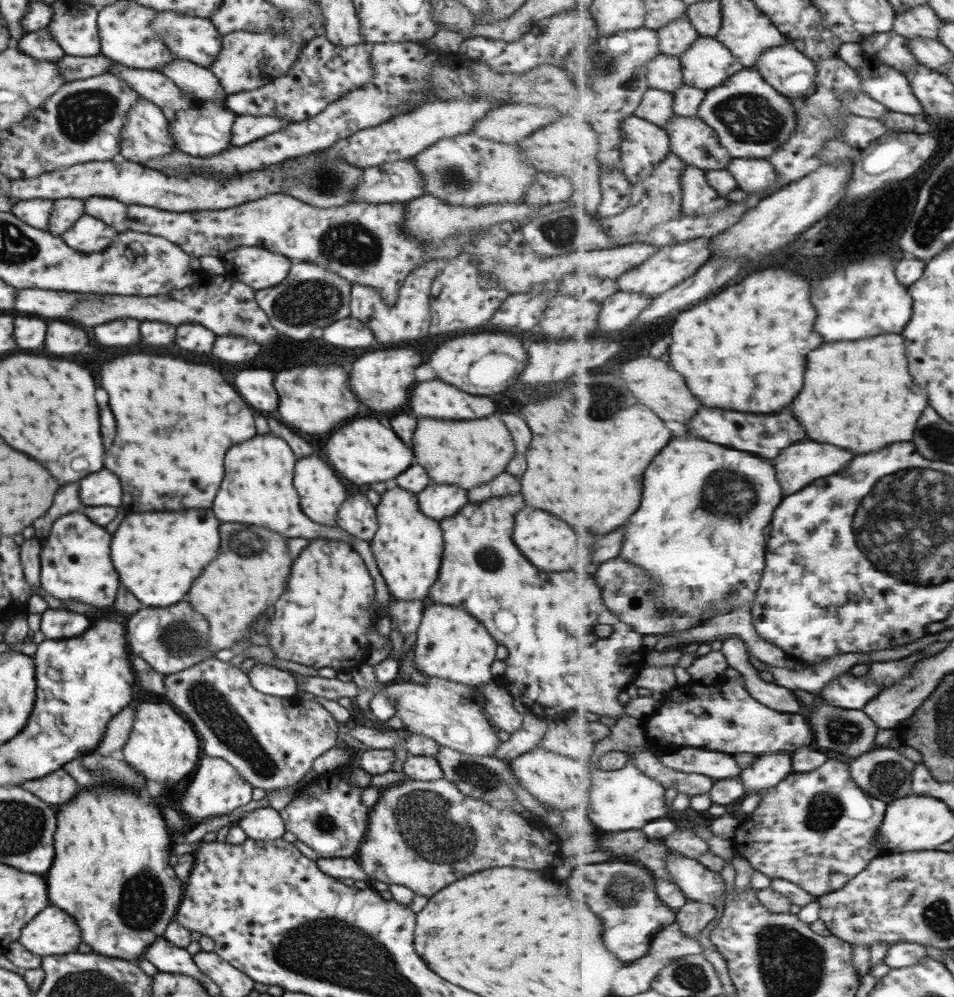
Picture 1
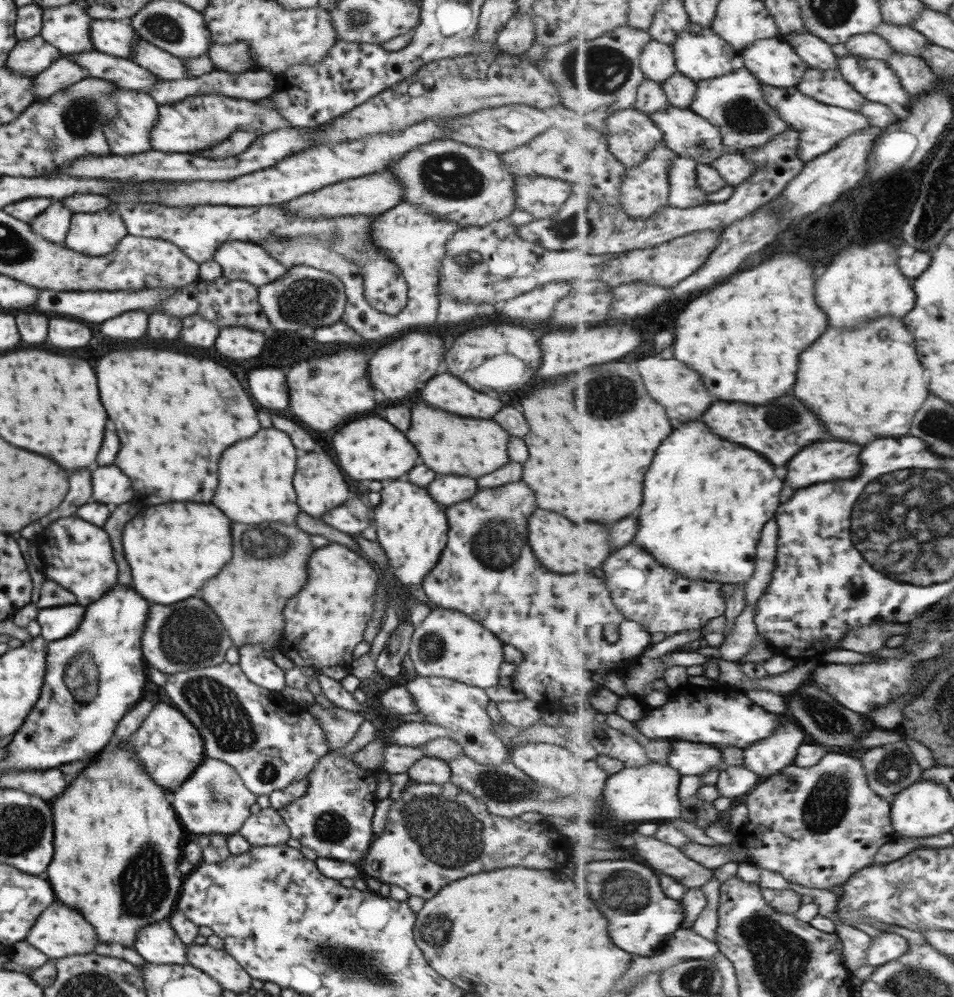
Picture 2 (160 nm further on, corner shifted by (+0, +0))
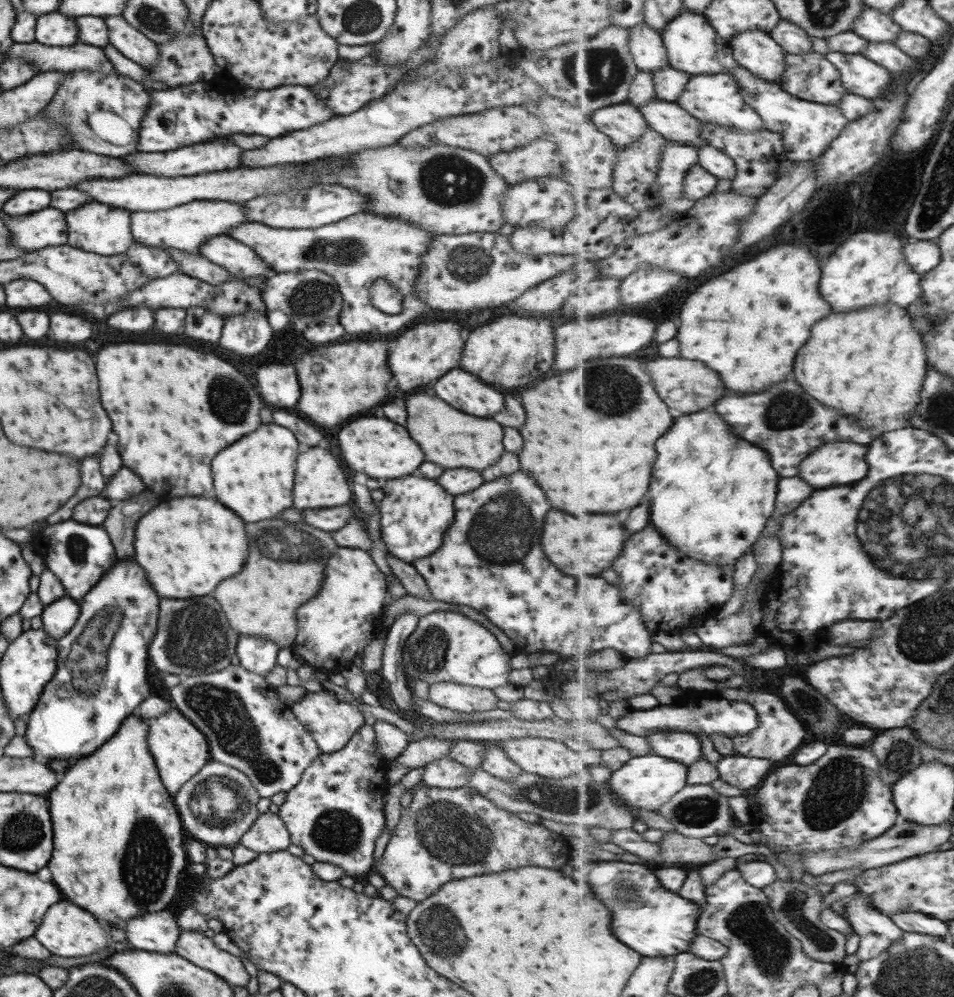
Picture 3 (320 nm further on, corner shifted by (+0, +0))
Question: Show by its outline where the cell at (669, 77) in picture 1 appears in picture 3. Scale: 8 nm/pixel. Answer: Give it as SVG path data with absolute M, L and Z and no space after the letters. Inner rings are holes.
M643 23L635 26L632 32L633 59L641 71L653 74L671 65L668 48L660 31Z

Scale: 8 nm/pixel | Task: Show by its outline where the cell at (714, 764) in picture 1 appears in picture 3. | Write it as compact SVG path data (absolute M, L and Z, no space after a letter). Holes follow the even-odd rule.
M665 729L646 737L655 755L675 759L687 766L705 758L701 740L690 732Z

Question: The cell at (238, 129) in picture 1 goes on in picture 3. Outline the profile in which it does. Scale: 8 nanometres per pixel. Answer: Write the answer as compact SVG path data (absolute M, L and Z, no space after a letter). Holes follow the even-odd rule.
M211 142L211 144L195 144L195 146L185 146L177 148L173 152L159 152L159 154L143 154L135 152L125 156L123 160L133 168L135 174L153 174L153 176L163 176L163 178L175 178L175 176L195 176L203 172L215 172L215 170L227 170L227 168L237 168L241 156L241 148L225 144L225 142Z

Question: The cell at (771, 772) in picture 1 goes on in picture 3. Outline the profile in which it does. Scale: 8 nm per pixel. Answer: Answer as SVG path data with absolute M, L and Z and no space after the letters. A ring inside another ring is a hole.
M749 692L749 694L751 694L749 702L759 712L761 728L757 728L757 732L751 732L751 736L737 736L737 740L735 740L737 752L743 754L743 756L771 758L771 760L777 762L793 756L807 740L809 730L805 728L805 724L787 708L787 704L779 696L775 696L775 694L761 694L761 692Z

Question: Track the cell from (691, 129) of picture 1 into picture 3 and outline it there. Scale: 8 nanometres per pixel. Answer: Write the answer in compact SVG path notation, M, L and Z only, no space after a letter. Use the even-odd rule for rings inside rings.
M653 99L642 106L645 120L651 129L660 132L667 140L691 145L700 149L708 142L700 135L703 121L687 112L678 102Z

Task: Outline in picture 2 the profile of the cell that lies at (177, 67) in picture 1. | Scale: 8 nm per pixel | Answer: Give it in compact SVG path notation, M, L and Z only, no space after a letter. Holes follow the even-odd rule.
M138 35L132 48L129 60L137 66L142 66L159 79L181 80L193 77L186 72L181 60L153 46L153 44L145 42Z

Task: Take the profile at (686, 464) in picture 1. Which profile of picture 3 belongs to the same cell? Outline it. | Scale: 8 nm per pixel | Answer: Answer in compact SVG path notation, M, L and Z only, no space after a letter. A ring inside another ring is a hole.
M713 410L681 416L677 424L673 424L673 432L669 430L657 440L657 450L657 482L653 482L653 488L649 490L649 498L653 500L651 520L659 533L687 556L709 566L736 566L762 538L772 519L771 514L774 514L779 474L771 466L769 452L731 432L731 426Z

